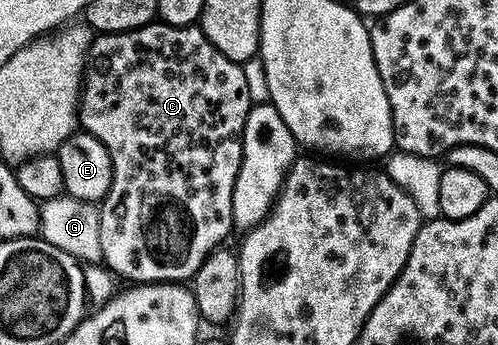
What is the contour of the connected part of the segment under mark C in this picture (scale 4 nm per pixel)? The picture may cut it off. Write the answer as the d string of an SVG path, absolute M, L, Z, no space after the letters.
M155 21L146 27L141 27L135 31L125 31L124 33L108 33L107 35L95 34L90 41L90 54L86 61L86 69L82 77L82 94L78 100L78 122L81 130L90 134L94 138L98 138L106 147L111 155L112 177L111 187L108 189L105 198L100 203L99 210L99 227L100 227L100 249L102 250L101 262L119 280L130 279L131 284L139 283L177 283L179 281L193 280L194 274L200 269L200 265L214 251L219 250L223 246L222 243L230 235L230 230L235 230L236 224L232 217L232 189L236 185L236 177L240 173L240 161L242 160L242 134L246 128L248 121L248 113L252 106L252 98L250 99L250 83L246 80L247 68L240 63L232 62L228 57L224 57L224 53L220 53L220 49L216 49L216 45L212 45L212 41L208 41L208 37L202 31L201 26L193 27L173 27L161 21Z

